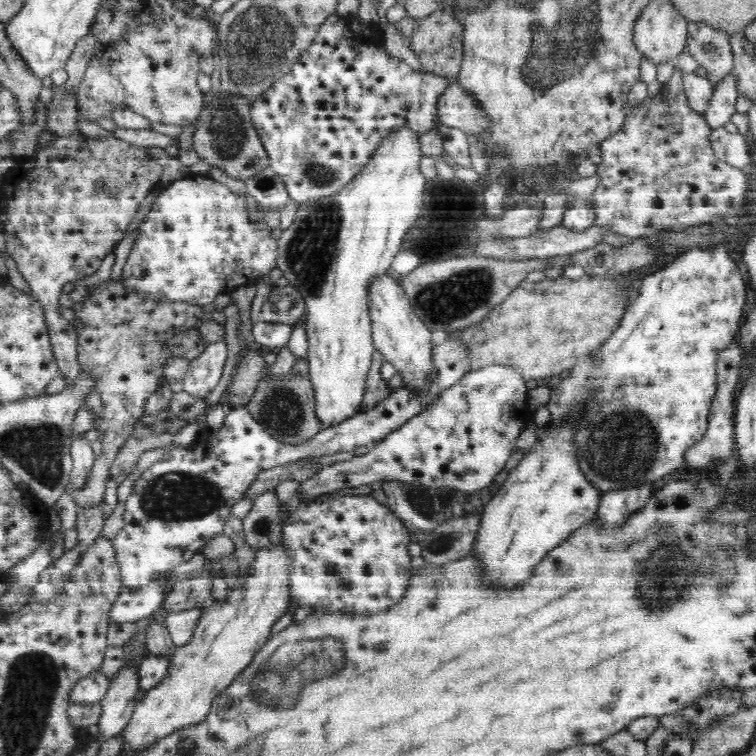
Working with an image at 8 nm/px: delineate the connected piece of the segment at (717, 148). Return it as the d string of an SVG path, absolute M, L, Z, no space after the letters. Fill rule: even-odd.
M720 126L720 128L711 130L709 141L714 155L720 162L725 162L744 171L752 166L749 145L746 143L746 138L740 133L732 134L724 126Z

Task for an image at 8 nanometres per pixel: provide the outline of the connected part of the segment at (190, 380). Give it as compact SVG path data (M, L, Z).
M225 341L211 343L198 358L190 361L182 382L184 393L205 399L218 386L226 359Z

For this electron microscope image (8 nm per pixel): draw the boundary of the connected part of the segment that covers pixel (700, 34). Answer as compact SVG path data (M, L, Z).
M688 22L687 31L686 50L700 68L707 70L706 77L714 87L733 70L730 35L703 22Z

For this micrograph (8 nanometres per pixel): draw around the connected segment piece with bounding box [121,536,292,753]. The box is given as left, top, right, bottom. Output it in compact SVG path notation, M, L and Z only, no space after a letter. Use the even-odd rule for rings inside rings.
M282 538L272 548L259 548L254 562L246 569L240 569L239 577L223 601L208 599L203 604L201 619L194 628L192 638L181 647L176 647L171 656L167 674L160 682L145 692L144 698L136 703L132 718L122 730L122 752L136 753L153 745L171 732L202 722L211 709L215 698L252 662L255 654L270 638L272 626L290 608L290 553L284 547Z

